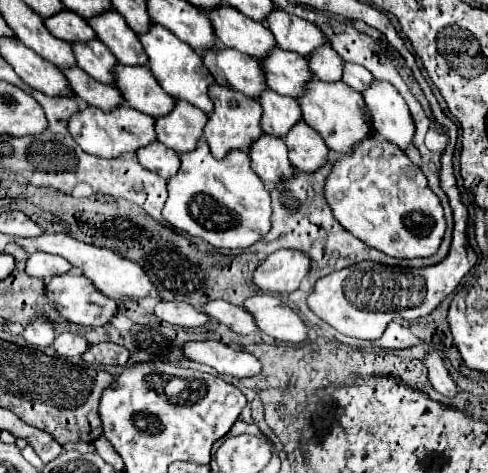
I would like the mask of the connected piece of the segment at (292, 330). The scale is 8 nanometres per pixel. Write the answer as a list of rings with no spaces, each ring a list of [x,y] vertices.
[[[254,294],[246,298],[244,310],[250,310],[258,330],[264,334],[290,342],[300,344],[306,340],[306,324],[284,300],[270,296],[270,294]]]

